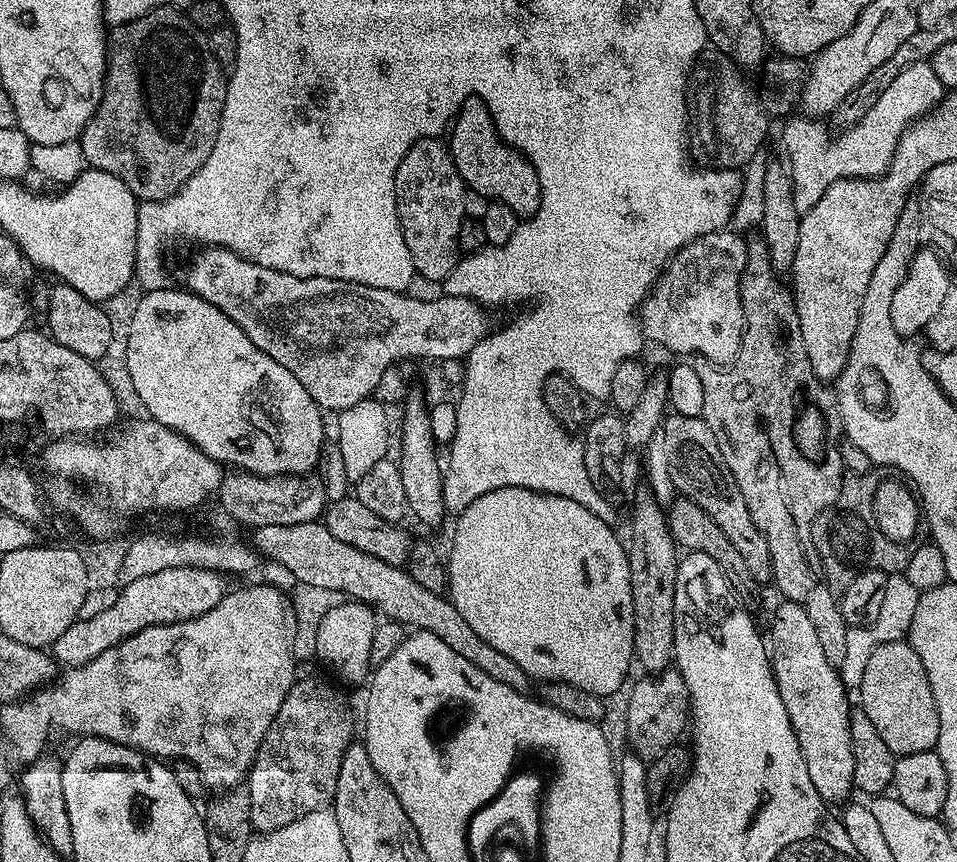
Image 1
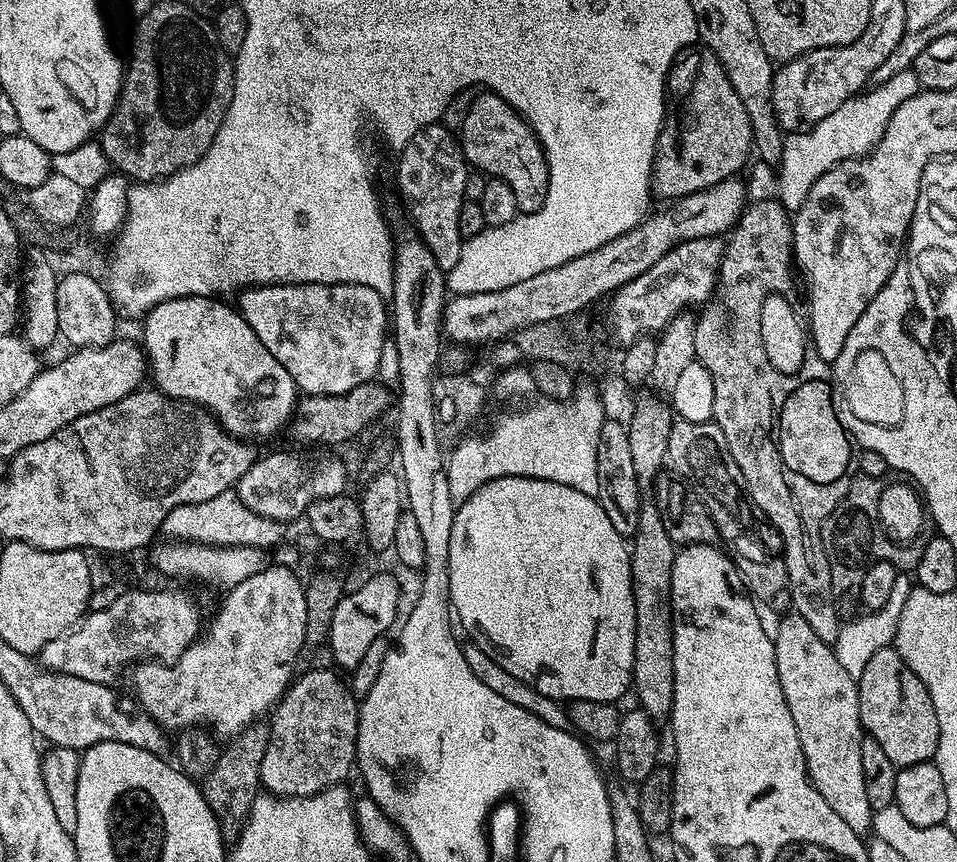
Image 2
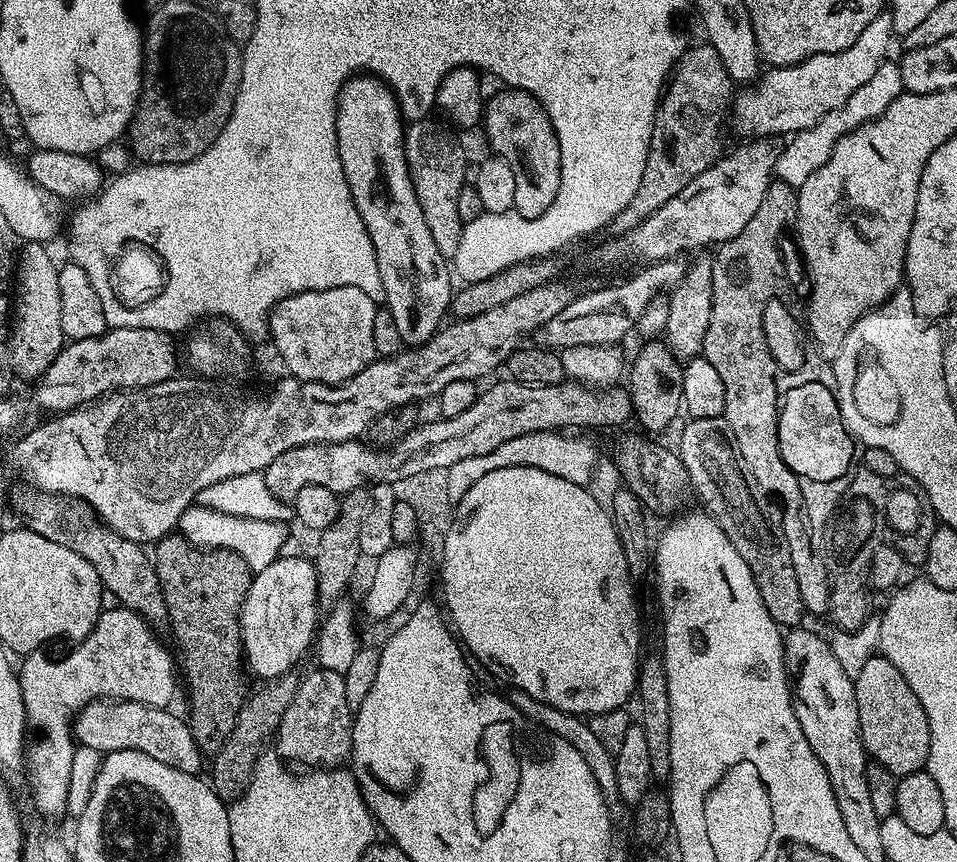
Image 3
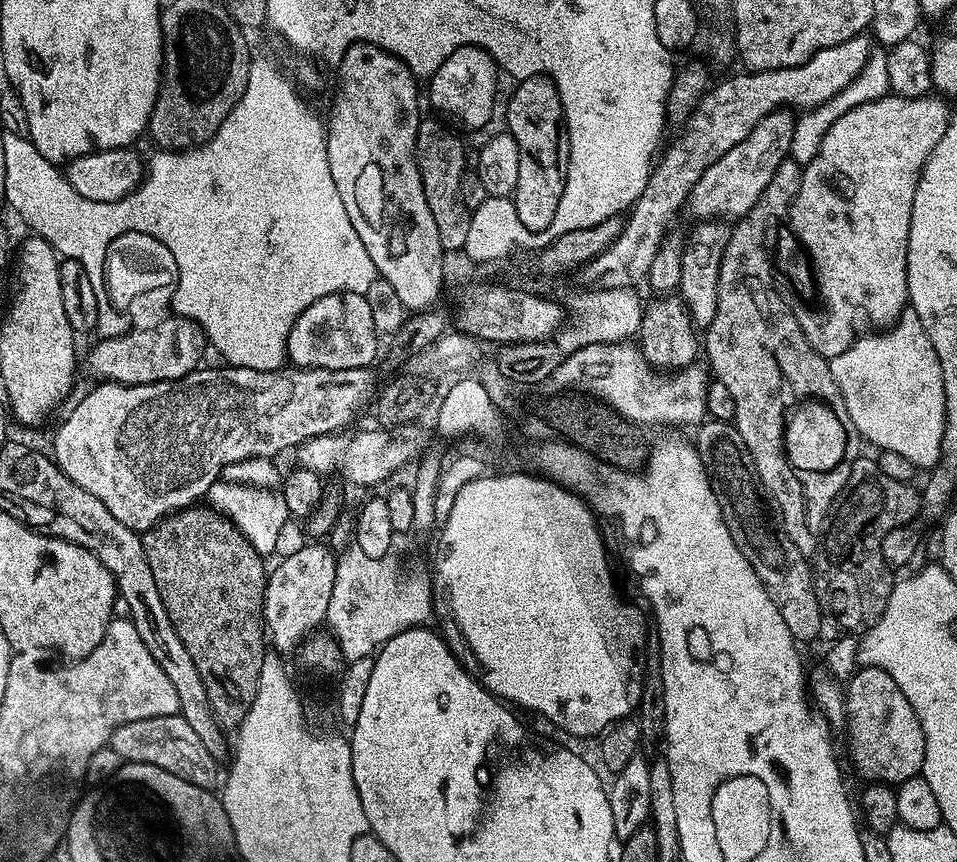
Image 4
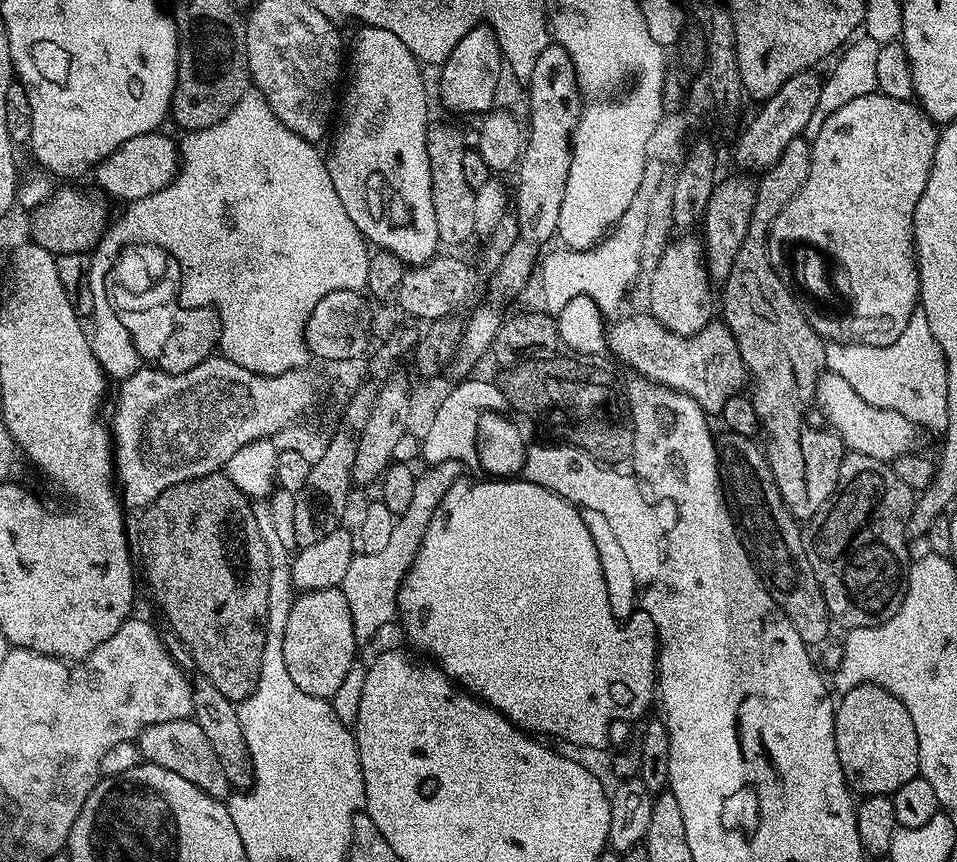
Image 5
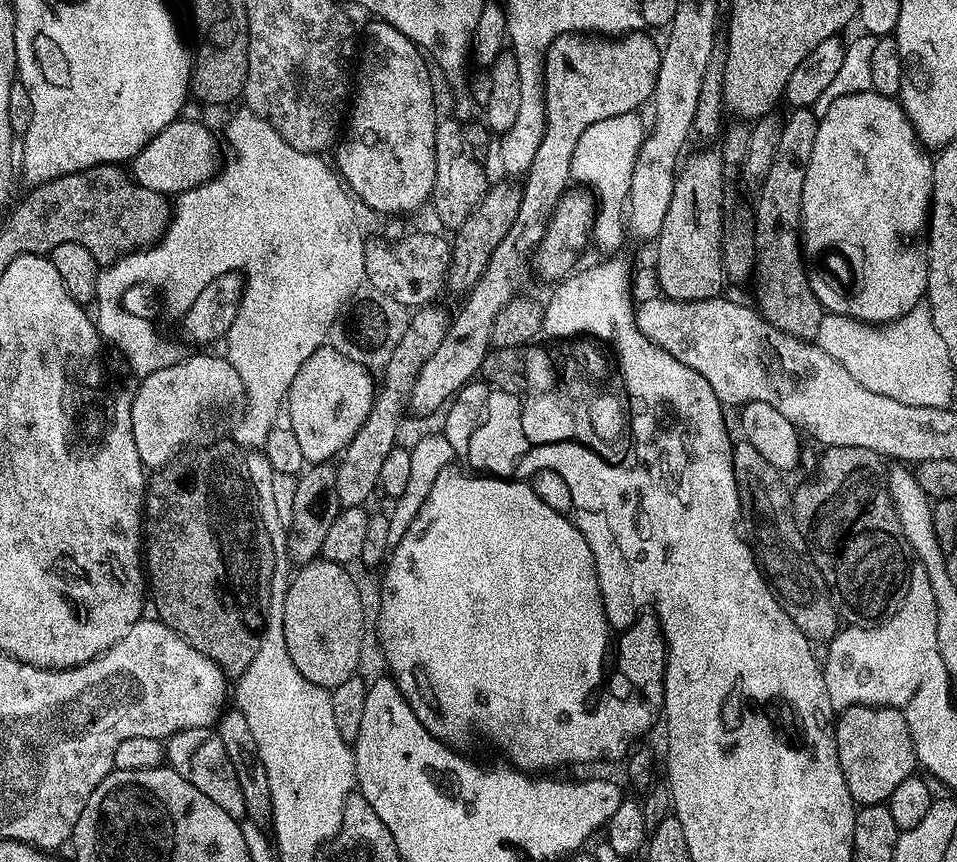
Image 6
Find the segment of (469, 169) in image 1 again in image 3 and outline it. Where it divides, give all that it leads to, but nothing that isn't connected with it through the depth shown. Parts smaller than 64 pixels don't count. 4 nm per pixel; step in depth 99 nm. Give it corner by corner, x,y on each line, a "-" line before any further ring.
505,87
487,97
483,105
482,129
491,151
514,170
514,210
522,218
538,218
550,210
550,202
558,198
562,178
558,138
546,110
528,92

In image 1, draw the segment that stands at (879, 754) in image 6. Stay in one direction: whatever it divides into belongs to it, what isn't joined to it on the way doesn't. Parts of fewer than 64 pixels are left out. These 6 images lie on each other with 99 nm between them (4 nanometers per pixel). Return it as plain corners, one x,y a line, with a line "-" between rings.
904,638
877,644
871,651
864,661
858,707
864,711
866,718
870,718
870,722
874,722
878,735
886,746
890,746
893,756
899,758
933,751
940,729
938,706
934,702
922,658
914,654
912,645

